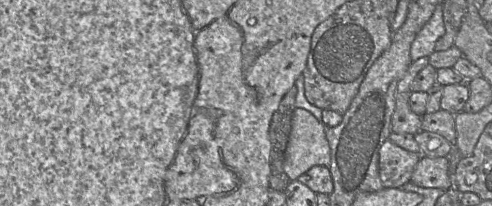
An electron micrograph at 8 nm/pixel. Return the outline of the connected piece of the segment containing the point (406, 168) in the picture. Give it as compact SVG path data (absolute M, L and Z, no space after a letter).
M389 139L379 150L379 175L384 188L402 188L411 182L413 171L421 154L407 151Z

